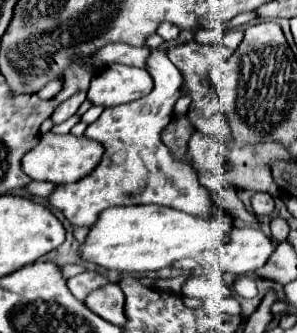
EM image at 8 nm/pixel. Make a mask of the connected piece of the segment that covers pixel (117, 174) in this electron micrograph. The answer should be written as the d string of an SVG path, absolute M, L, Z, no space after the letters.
M165 47L151 51L145 69L149 71L149 75L155 81L153 91L147 97L139 99L139 101L131 101L131 103L123 103L123 105L115 105L115 107L105 109L99 115L99 119L85 129L85 135L89 139L97 139L105 145L105 155L103 155L101 163L95 167L95 171L91 175L75 181L75 183L71 183L71 185L61 185L49 197L49 203L59 207L73 225L91 229L95 225L99 213L103 209L115 207L115 205L151 205L153 203L153 205L173 207L173 209L181 209L181 211L187 211L187 213L195 213L195 215L201 215L201 217L207 217L207 213L211 213L211 209L219 209L213 203L213 193L209 193L207 189L203 189L199 185L197 171L191 165L175 161L173 155L169 153L169 149L161 141L161 133L173 117L173 105L183 95L183 91L181 91L183 77L179 73L179 69L169 61Z

